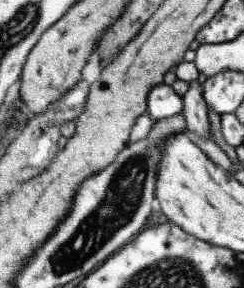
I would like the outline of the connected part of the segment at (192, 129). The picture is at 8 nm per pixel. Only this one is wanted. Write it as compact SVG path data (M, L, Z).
M196 79L187 82L187 90L182 93L181 113L186 123L186 131L190 135L212 138L208 117L207 105L202 100L202 89Z

